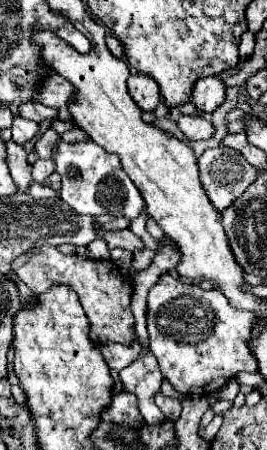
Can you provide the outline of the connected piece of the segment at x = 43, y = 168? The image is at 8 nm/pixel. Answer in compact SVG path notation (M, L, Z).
M39 159L39 161L35 161L31 175L33 175L33 181L43 183L53 171L55 171L55 163L51 159Z

